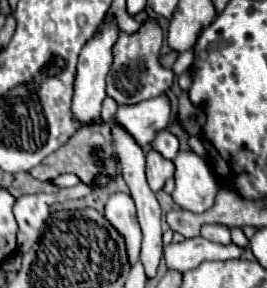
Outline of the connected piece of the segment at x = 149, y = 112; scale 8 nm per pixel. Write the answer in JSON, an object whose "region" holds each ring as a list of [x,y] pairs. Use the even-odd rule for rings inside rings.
{"region":[[[161,94],[151,100],[143,100],[139,104],[125,104],[119,106],[115,120],[139,140],[141,146],[147,146],[153,138],[155,132],[167,128],[171,118],[171,100],[167,94]]]}

